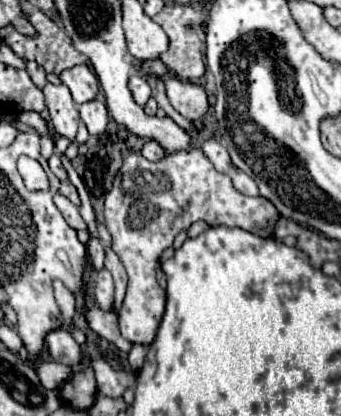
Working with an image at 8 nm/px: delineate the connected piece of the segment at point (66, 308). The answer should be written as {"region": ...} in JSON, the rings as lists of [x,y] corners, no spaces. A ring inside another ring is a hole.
{"region":[[[55,280],[53,286],[56,302],[64,318],[64,324],[73,326],[73,316],[76,312],[75,298],[59,280]]]}

